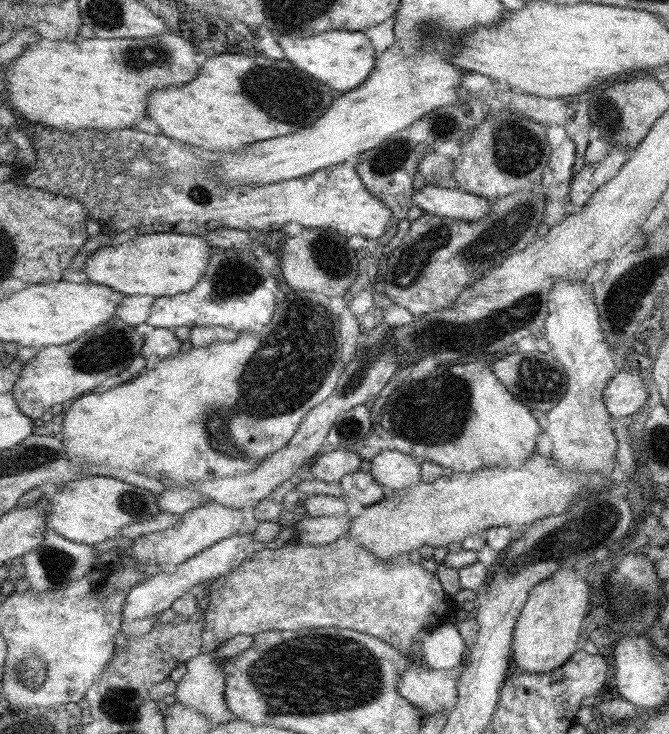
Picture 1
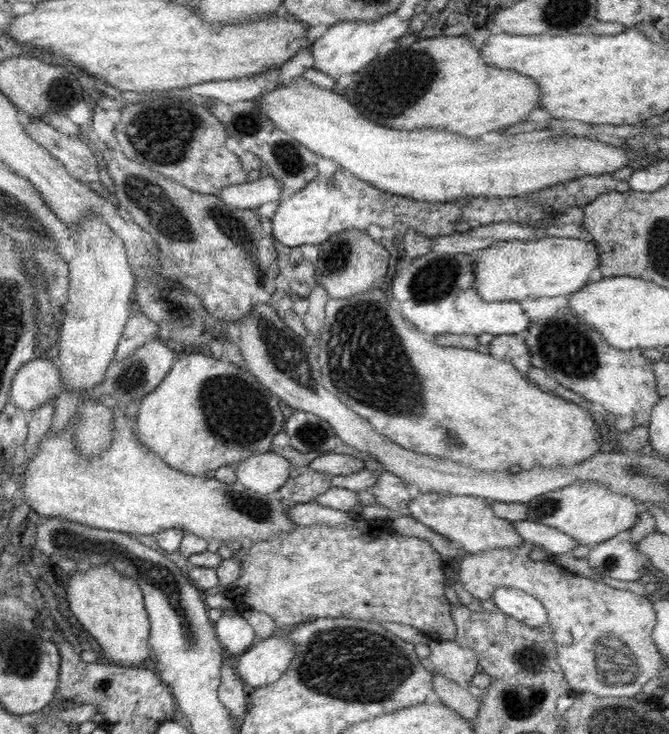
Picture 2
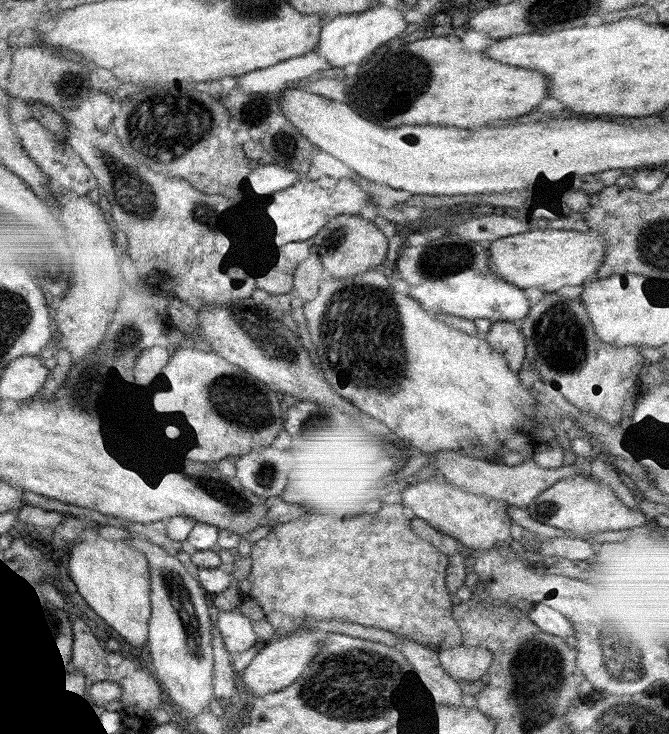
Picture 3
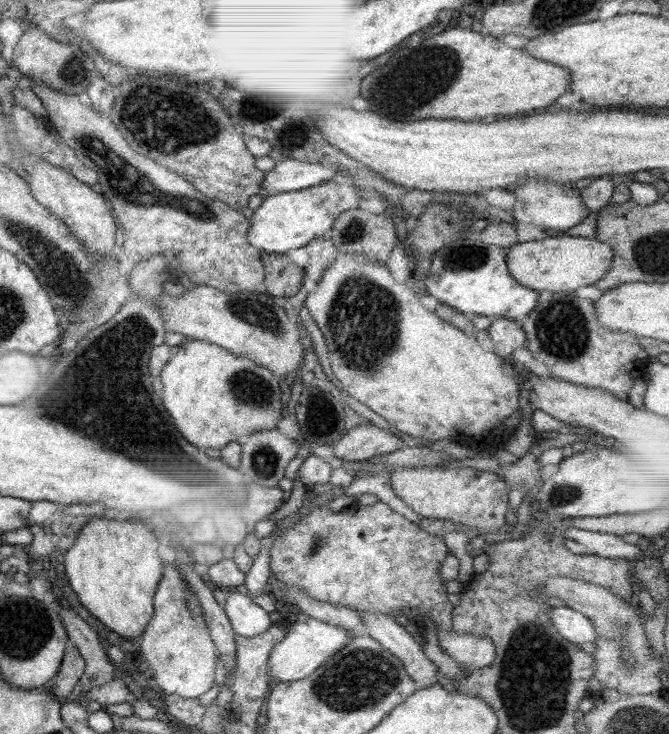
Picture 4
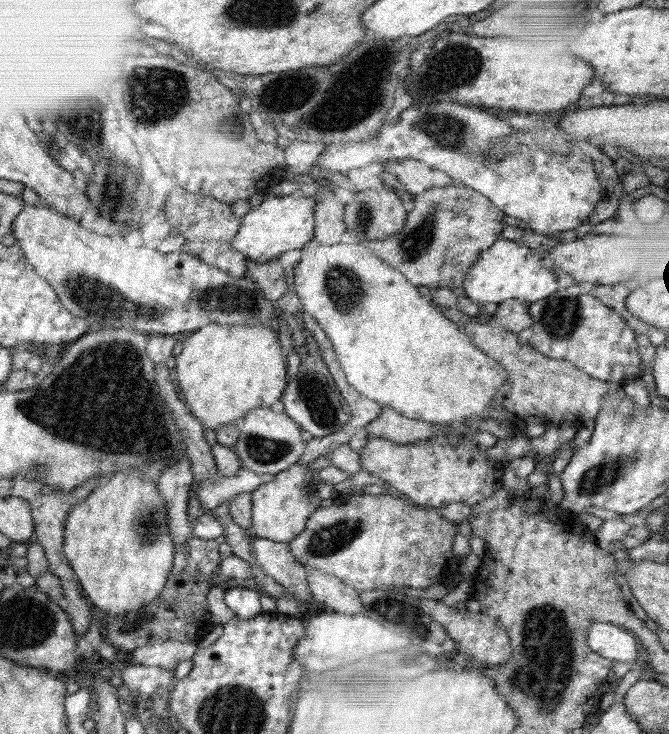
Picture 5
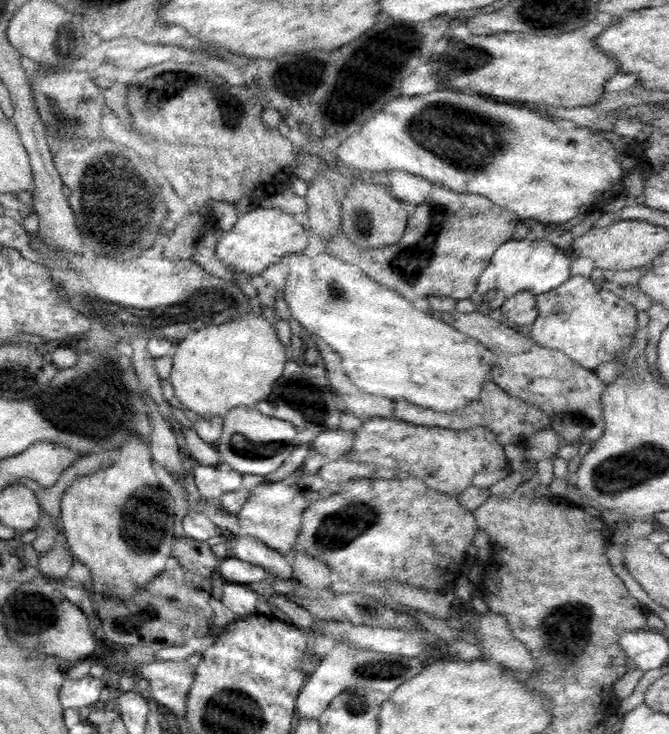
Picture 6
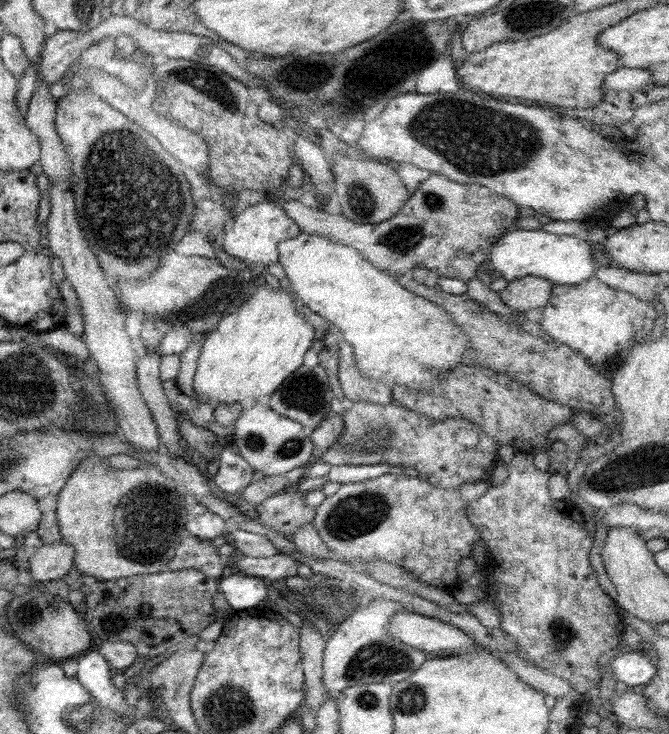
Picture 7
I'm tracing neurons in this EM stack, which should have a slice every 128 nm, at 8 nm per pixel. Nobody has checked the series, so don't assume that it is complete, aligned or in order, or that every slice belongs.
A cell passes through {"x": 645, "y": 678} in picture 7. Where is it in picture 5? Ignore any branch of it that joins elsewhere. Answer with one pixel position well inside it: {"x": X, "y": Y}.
{"x": 616, "y": 645}

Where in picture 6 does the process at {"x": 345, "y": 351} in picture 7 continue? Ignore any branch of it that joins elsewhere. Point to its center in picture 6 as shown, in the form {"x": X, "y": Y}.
{"x": 364, "y": 406}

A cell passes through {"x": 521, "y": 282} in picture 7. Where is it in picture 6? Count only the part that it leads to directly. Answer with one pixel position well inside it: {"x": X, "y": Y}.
{"x": 519, "y": 310}

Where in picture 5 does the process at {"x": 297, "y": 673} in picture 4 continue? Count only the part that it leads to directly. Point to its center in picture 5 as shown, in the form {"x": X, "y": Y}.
{"x": 330, "y": 640}

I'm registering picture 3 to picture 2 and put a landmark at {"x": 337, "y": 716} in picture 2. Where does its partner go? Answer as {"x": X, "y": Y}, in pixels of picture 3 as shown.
{"x": 333, "y": 733}

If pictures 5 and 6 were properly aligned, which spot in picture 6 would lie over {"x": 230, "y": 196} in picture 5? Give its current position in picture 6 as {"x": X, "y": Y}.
{"x": 226, "y": 201}

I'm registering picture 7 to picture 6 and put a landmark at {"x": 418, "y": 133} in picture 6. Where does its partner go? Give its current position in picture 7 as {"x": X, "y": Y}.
{"x": 417, "y": 132}

